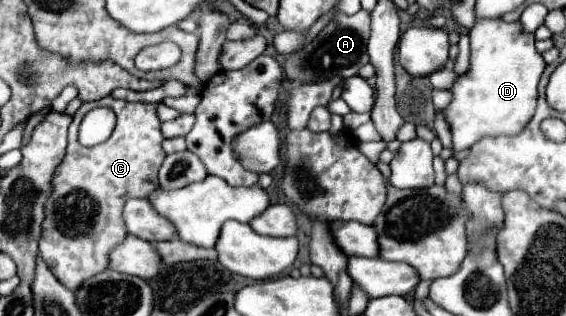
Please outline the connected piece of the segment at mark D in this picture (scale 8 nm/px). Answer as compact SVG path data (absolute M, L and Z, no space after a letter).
M482 21L470 29L470 67L448 89L452 101L442 115L452 131L456 151L472 147L486 135L514 135L524 129L536 109L536 87L546 63L534 47L534 35L524 33L522 23Z

